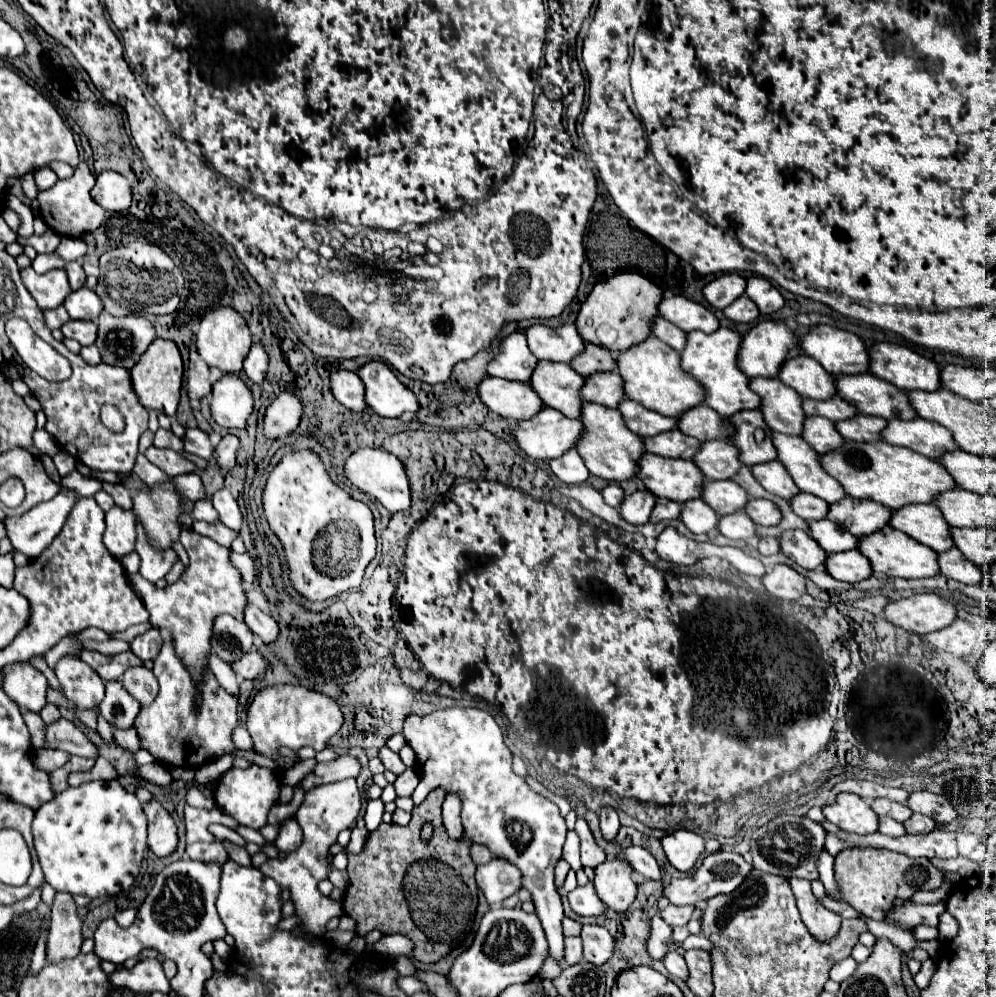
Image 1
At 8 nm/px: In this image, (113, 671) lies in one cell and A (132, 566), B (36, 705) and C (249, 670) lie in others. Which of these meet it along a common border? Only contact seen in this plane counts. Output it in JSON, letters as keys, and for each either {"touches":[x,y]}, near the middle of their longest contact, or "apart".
{"A":"apart","B":"apart","C":"apart"}

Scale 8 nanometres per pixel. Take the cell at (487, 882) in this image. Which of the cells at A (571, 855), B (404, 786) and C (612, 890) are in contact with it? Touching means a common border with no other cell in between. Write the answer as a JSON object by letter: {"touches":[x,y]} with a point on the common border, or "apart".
{"A":"apart","B":"apart","C":"apart"}

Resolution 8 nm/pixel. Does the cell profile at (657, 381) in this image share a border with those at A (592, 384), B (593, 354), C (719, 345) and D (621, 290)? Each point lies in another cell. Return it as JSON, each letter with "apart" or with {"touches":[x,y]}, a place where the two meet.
{"A":{"touches":[623,383]},"B":{"touches":[616,362]},"C":{"touches":[692,377]},"D":{"touches":[634,345]}}

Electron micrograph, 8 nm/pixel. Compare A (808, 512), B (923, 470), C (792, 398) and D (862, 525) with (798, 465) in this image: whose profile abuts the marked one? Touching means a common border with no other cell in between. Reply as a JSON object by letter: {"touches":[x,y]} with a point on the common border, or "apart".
{"A":{"touches":[816,495]},"B":{"touches":[832,476]},"C":{"touches":[786,434]},"D":{"touches":[838,500]}}

